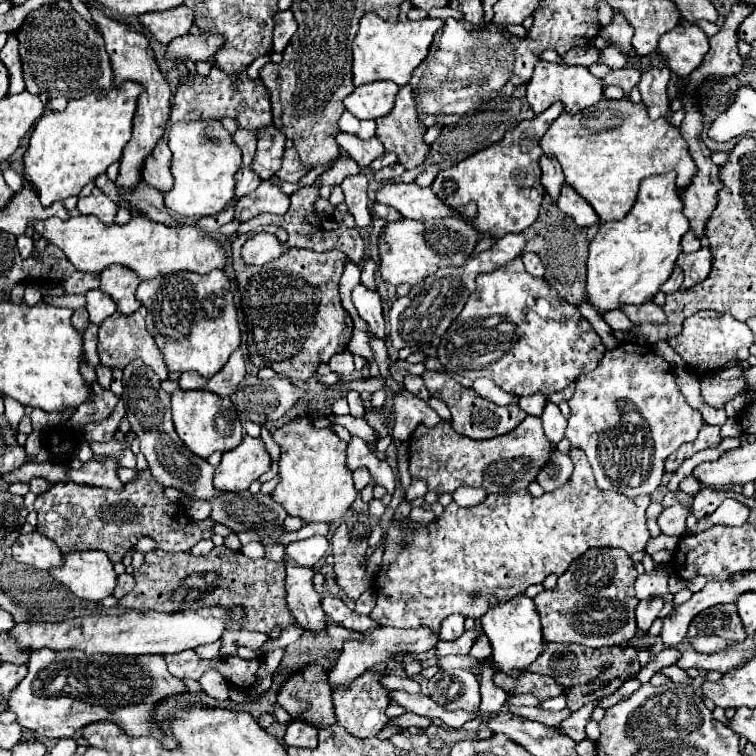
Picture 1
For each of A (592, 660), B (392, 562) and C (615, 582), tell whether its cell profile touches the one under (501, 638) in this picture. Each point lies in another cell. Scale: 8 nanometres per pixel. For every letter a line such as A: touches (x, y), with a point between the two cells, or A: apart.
A: touches (538, 655)
B: touches (500, 601)
C: touches (539, 619)

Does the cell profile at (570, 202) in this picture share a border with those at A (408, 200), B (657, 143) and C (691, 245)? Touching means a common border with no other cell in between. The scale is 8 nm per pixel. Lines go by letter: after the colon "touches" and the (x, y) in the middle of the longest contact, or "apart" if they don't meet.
A: apart
B: touches (584, 200)
C: apart

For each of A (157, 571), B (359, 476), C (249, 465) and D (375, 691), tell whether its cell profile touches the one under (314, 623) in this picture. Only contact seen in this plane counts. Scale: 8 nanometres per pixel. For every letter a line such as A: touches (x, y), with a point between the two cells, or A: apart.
A: touches (286, 594)
B: apart
C: apart
D: apart

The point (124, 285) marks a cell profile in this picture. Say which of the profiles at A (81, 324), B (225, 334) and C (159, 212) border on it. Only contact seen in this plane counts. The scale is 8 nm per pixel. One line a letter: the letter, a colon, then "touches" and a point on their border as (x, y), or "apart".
A: apart
B: touches (135, 294)
C: apart

